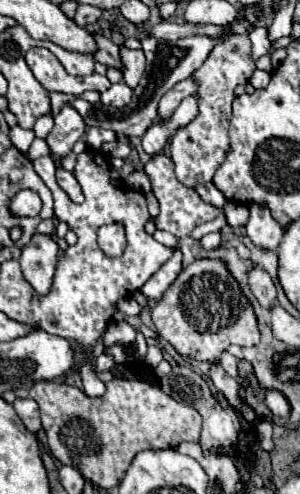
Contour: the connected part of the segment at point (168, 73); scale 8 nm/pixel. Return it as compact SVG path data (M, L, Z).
M198 35L186 37L186 39L176 39L176 41L162 41L162 39L154 39L154 37L142 37L140 43L142 43L142 51L146 55L146 71L144 71L138 87L132 93L132 101L124 109L122 107L120 109L118 107L106 107L102 103L92 105L92 103L88 103L80 97L66 103L82 115L82 119L88 127L102 127L102 129L110 129L114 133L124 133L128 137L142 137L146 133L146 129L158 117L156 109L158 109L158 101L162 99L162 95L166 91L170 91L178 81L188 79L190 73L204 63L204 59L212 51L212 47L218 43L218 39L198 37Z

